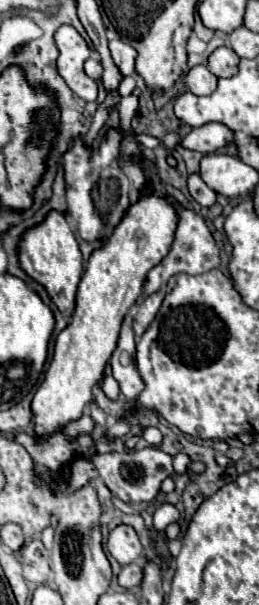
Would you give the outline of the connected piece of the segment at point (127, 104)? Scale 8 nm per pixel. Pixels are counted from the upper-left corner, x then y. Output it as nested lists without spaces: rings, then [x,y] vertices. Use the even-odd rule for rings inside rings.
[[[134,94],[124,96],[122,102],[118,104],[118,108],[120,108],[120,126],[126,132],[126,130],[130,130],[130,120],[138,110],[138,96],[134,96]]]

